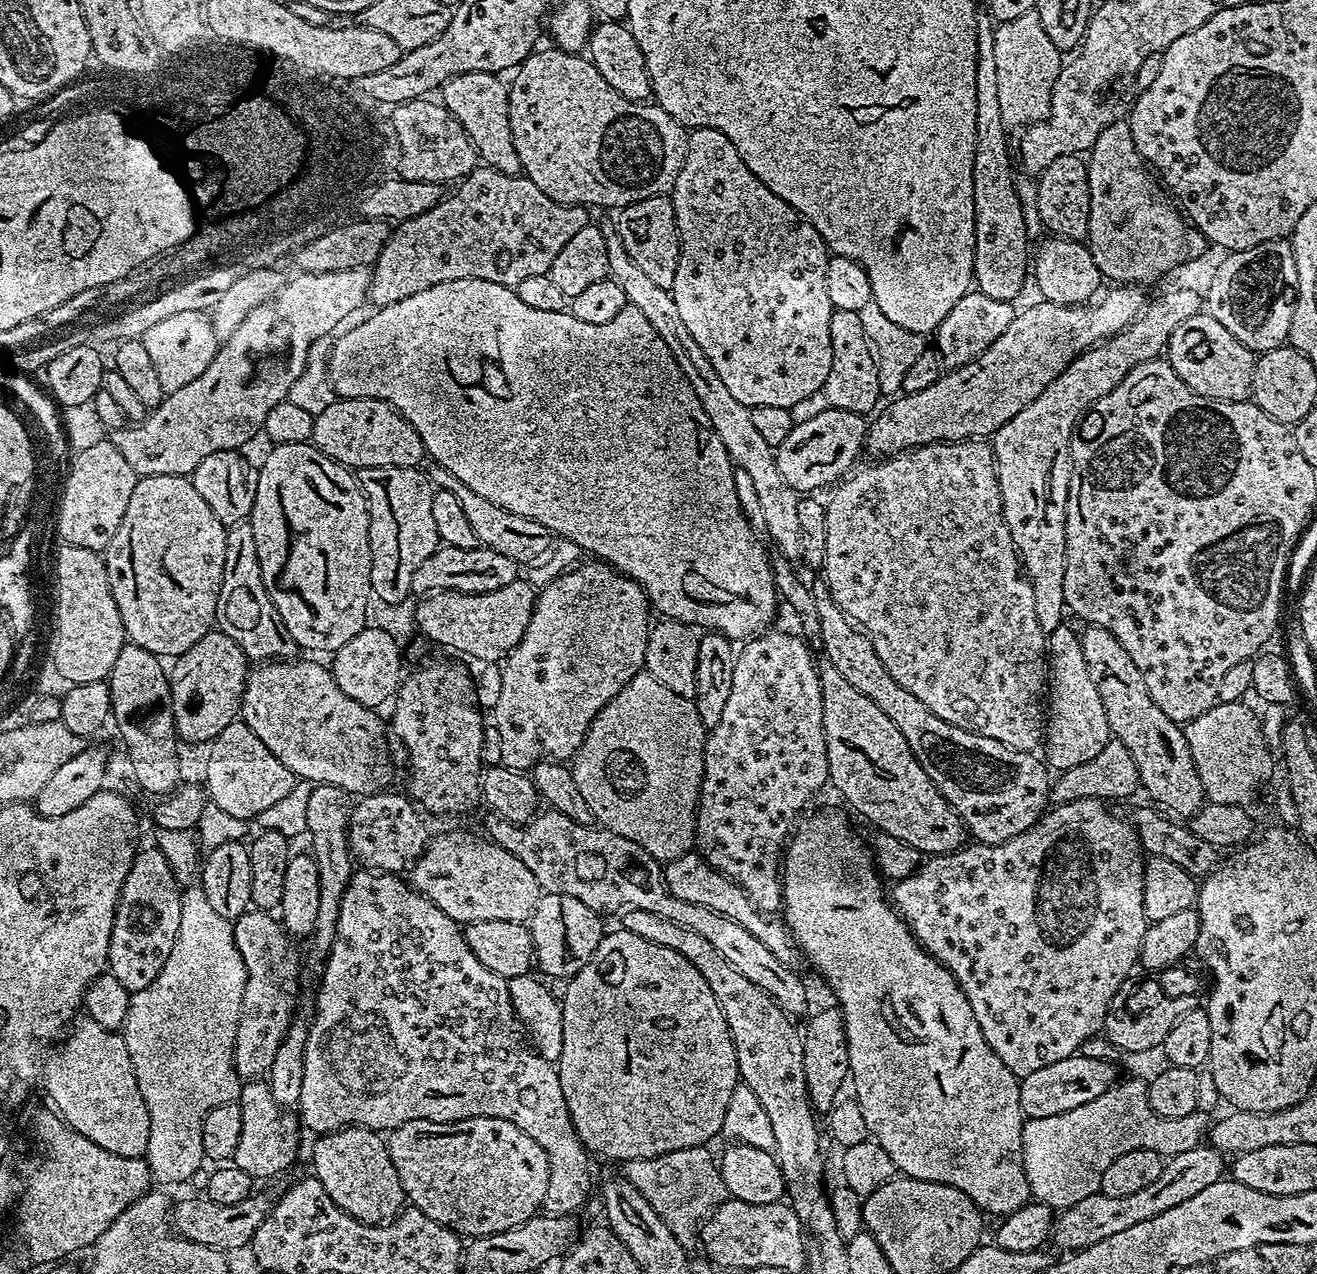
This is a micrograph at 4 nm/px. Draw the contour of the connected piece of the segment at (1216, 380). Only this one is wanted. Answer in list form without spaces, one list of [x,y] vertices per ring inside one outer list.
[[[1201,314],[1186,318],[1170,338],[1166,359],[1172,368],[1198,394],[1211,400],[1246,400],[1252,394],[1252,379],[1257,353],[1252,352],[1222,322],[1212,316]]]

